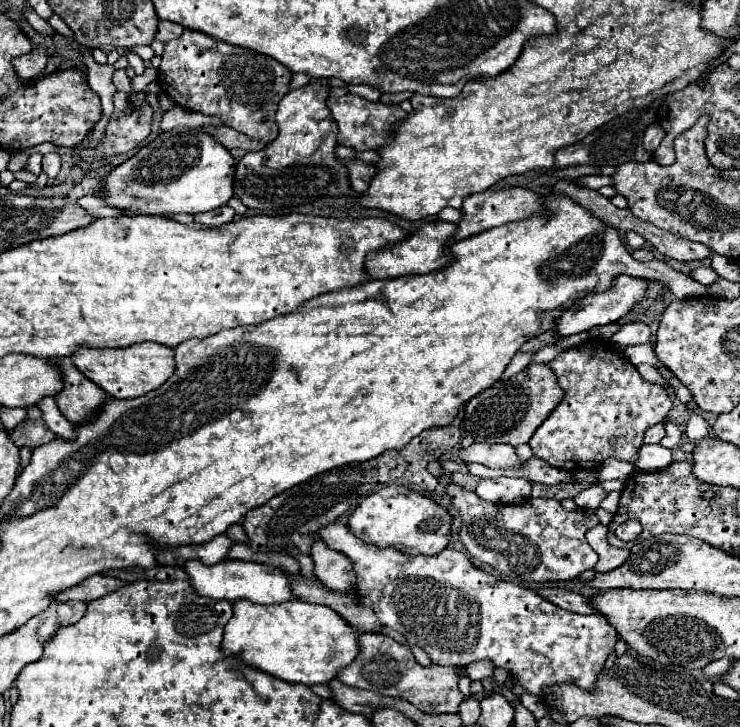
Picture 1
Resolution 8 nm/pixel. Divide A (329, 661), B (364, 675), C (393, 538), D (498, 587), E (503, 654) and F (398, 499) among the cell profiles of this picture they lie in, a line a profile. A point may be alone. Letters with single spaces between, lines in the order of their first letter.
A
B
C F
D E

